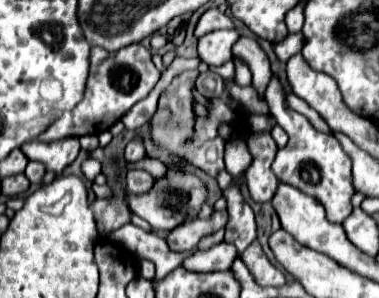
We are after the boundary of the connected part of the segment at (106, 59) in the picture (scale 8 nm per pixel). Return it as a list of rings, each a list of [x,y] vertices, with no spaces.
[[[130,44],[116,52],[108,52],[100,46],[94,46],[90,54],[90,76],[82,102],[76,104],[70,112],[64,112],[44,134],[38,136],[38,140],[56,142],[58,138],[68,136],[100,134],[108,130],[114,122],[118,122],[138,100],[146,98],[158,80],[160,72],[152,62],[150,50],[142,44]]]

